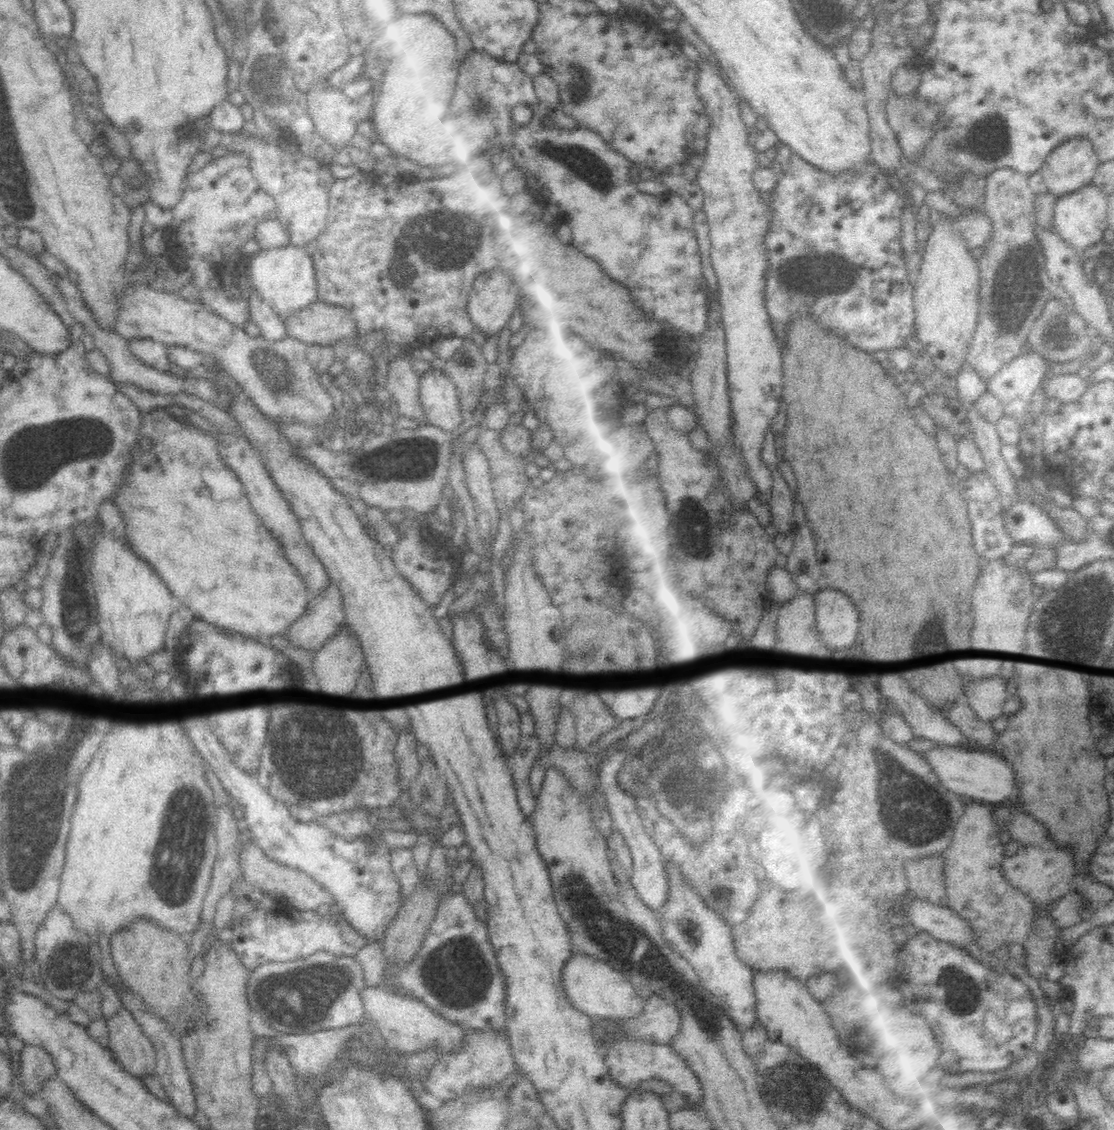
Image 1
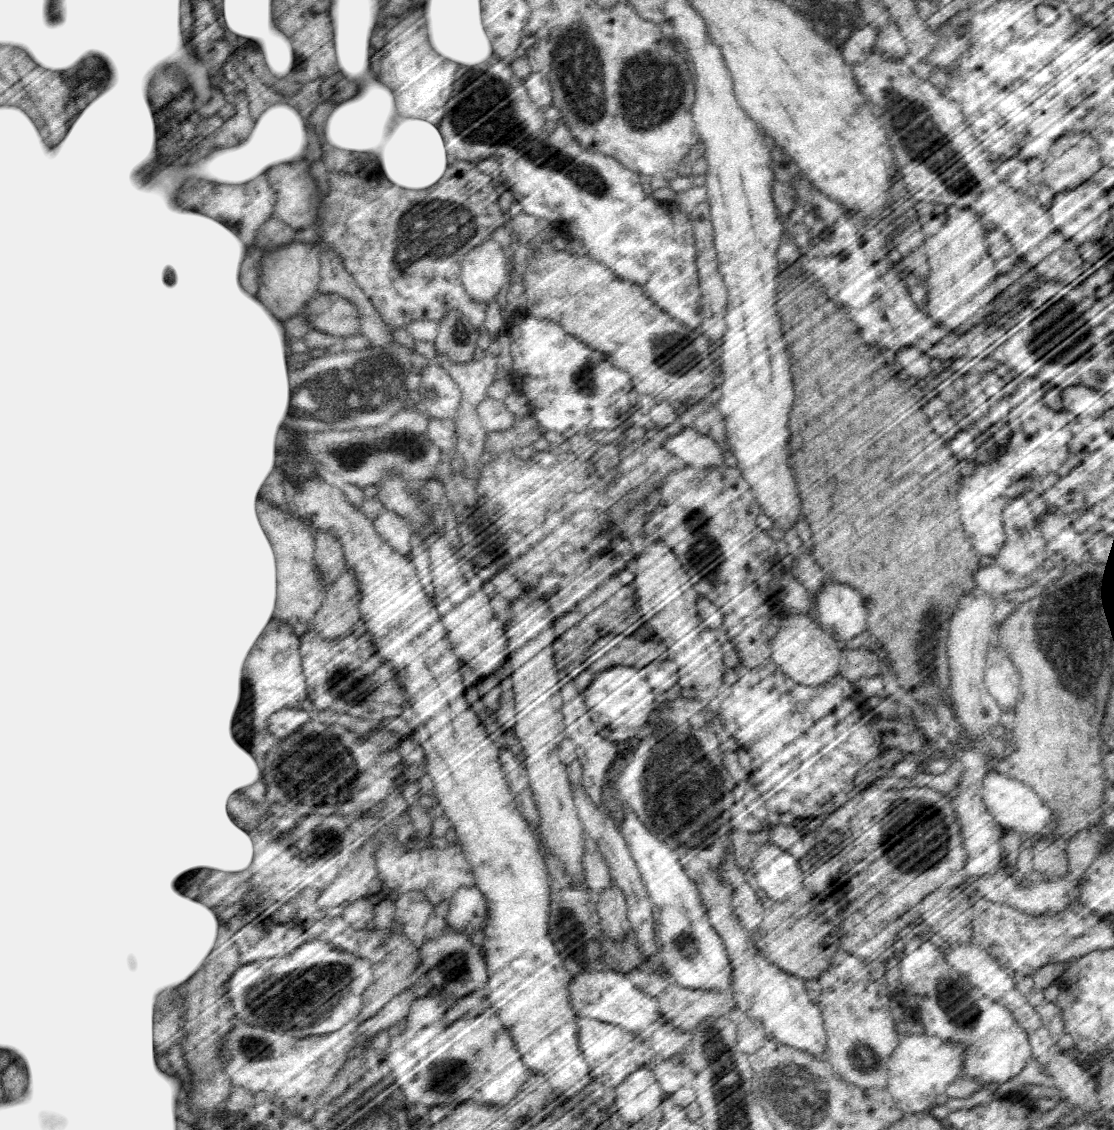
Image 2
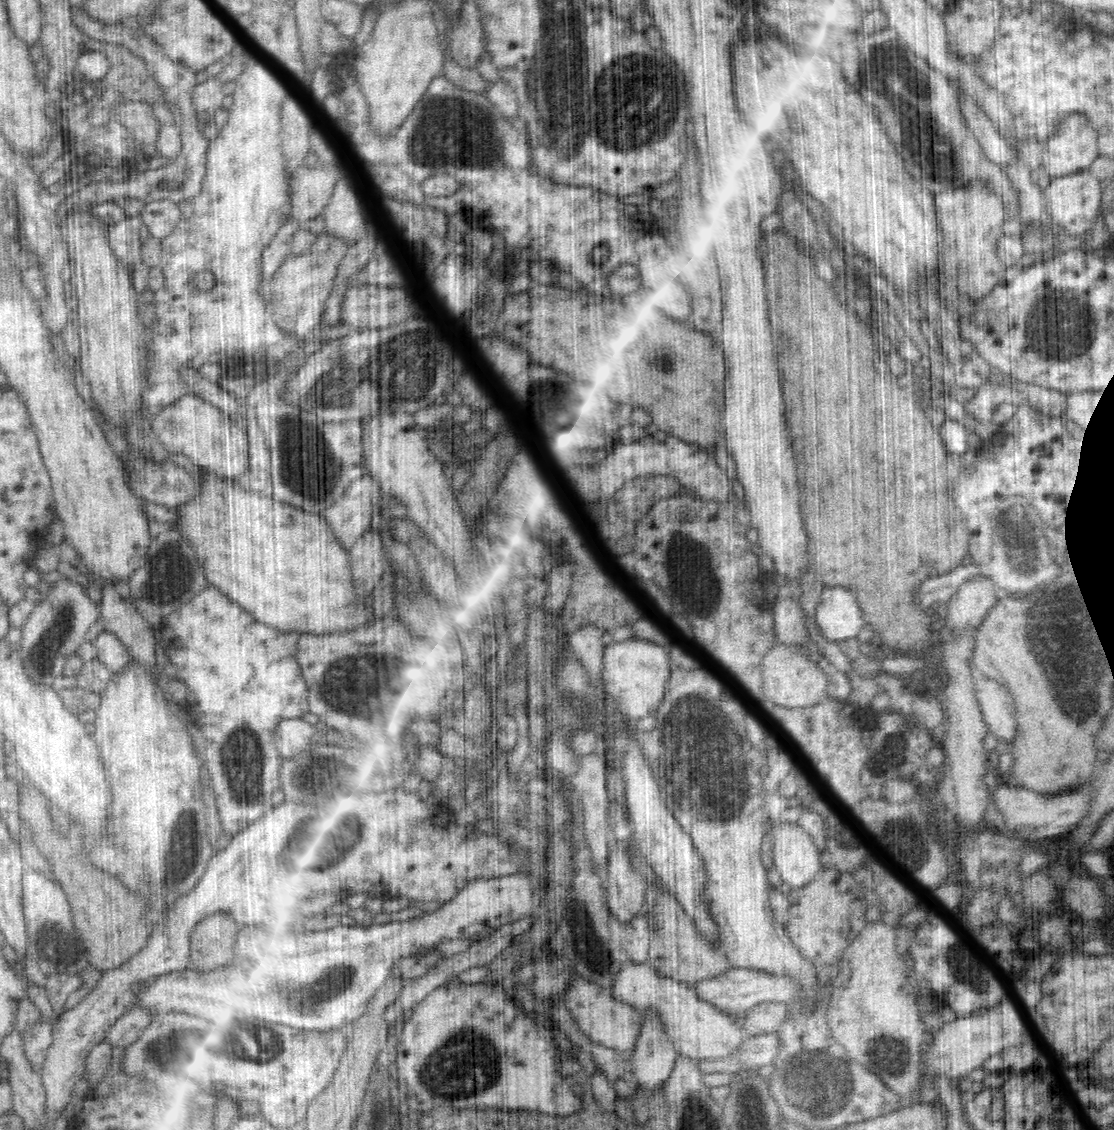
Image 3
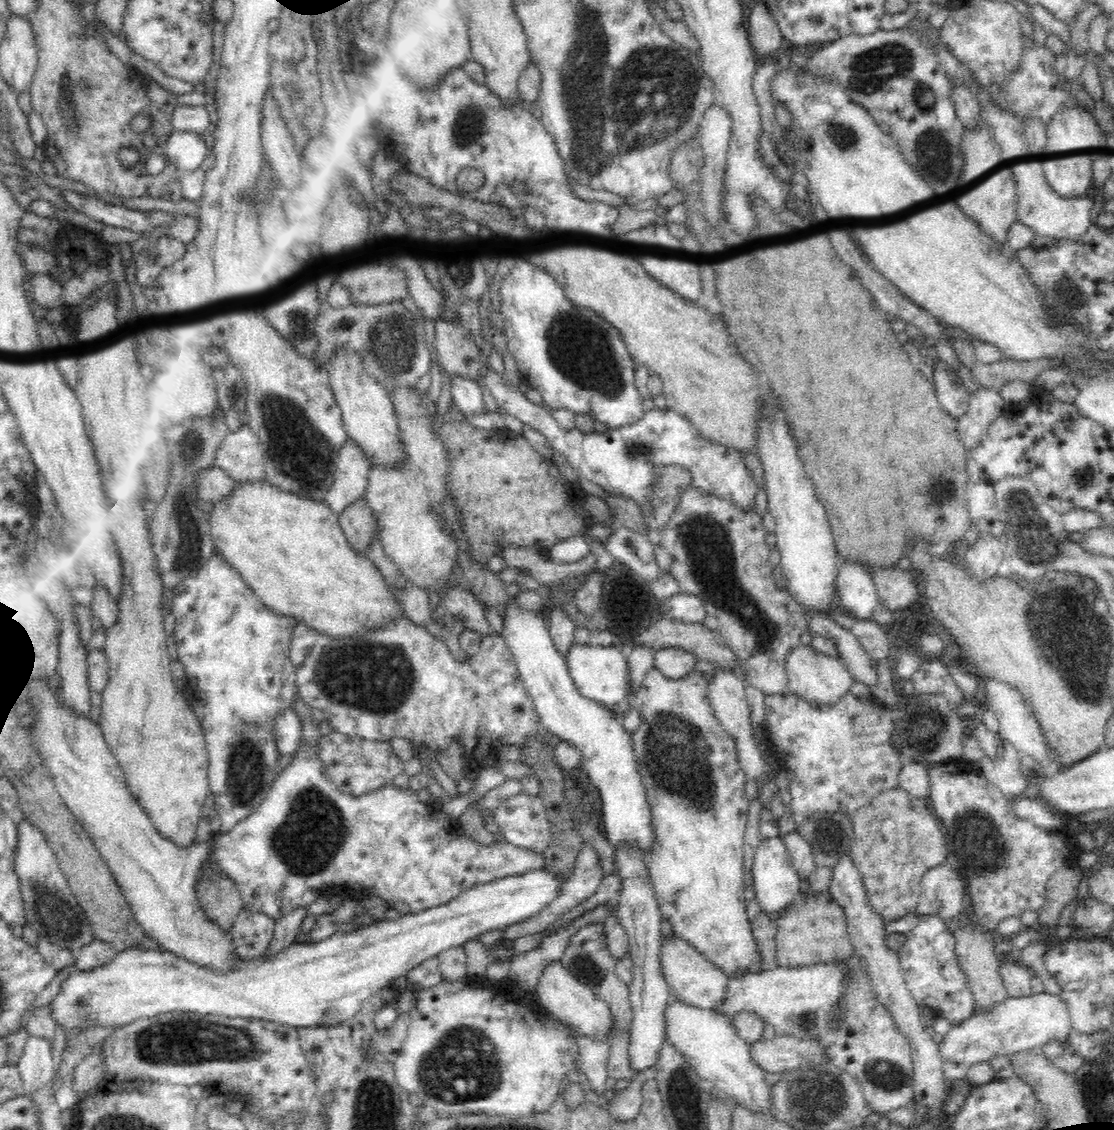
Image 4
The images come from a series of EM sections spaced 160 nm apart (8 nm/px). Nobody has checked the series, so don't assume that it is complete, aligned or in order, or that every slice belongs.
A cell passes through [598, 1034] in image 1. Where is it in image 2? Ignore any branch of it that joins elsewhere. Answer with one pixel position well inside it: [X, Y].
[681, 1008]

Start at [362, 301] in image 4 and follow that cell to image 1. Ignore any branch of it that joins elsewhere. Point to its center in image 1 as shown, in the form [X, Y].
[322, 324]

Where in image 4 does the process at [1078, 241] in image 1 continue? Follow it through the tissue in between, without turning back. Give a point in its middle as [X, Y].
[1069, 169]

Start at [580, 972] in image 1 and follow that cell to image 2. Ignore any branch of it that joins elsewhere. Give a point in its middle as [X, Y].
[605, 996]

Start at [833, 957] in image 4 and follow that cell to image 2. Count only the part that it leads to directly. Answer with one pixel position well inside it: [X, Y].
[794, 936]

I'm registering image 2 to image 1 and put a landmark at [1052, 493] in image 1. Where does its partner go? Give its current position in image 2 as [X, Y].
[1057, 493]

